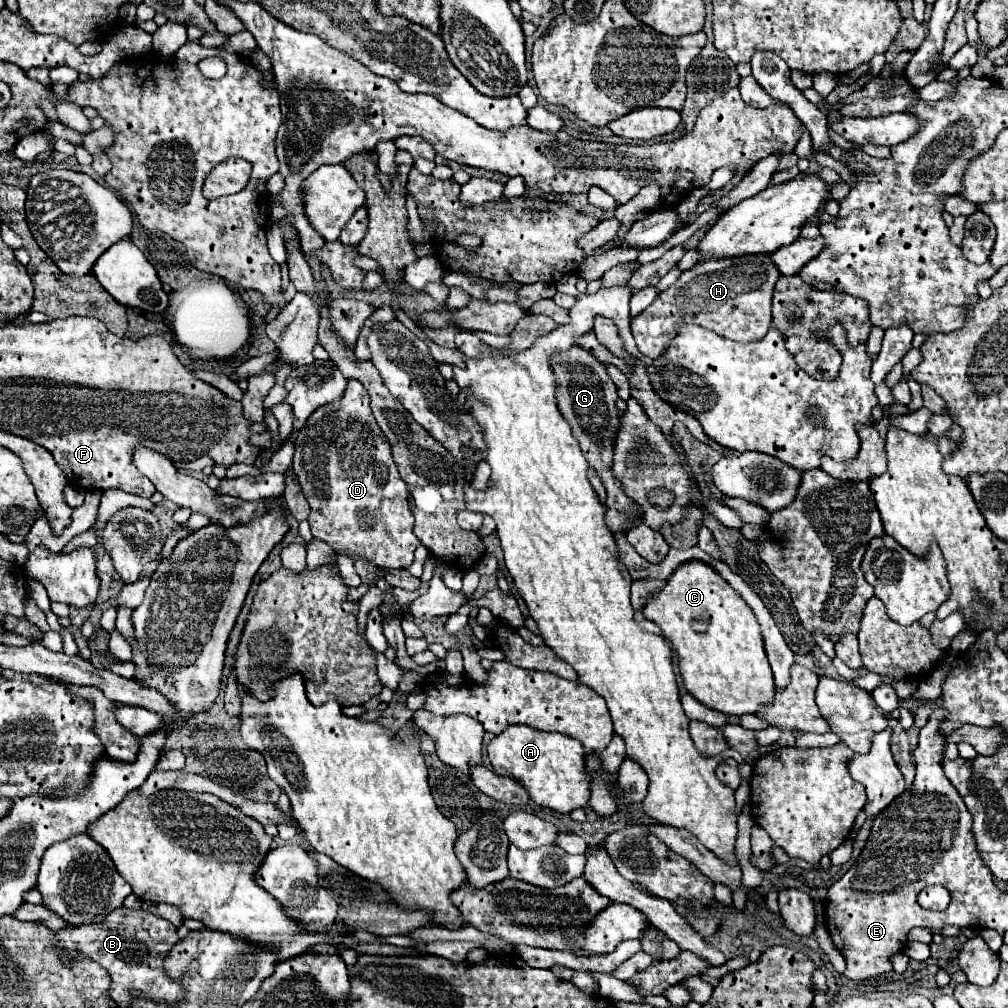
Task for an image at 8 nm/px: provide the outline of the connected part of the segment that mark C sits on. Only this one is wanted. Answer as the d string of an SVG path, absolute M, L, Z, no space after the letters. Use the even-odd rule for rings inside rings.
M688 560L680 564L666 578L664 588L648 598L648 602L642 608L642 614L646 620L652 620L654 624L658 624L664 636L672 642L678 654L682 682L696 700L724 714L754 714L762 704L772 702L774 678L772 678L772 670L766 658L760 624L754 612L750 610L750 606L742 600L742 596L710 564L702 560ZM694 620L704 620L708 630L696 632L692 628Z

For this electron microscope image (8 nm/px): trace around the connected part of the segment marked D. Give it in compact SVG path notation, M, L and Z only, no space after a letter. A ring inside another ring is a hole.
M348 380L348 388L342 396L342 400L336 400L336 402L330 402L330 404L324 404L320 406L318 410L312 412L312 416L308 418L308 422L304 424L302 430L298 430L298 436L296 436L296 454L294 454L294 462L292 462L292 468L300 480L300 486L302 486L302 494L306 496L312 512L308 516L308 524L312 528L312 534L314 538L320 538L320 540L326 540L336 552L350 552L350 554L356 554L356 556L366 556L368 560L372 560L376 566L380 568L408 568L412 562L414 562L414 550L420 546L420 540L416 538L416 534L412 532L412 526L414 526L414 516L412 516L412 510L410 510L410 504L408 504L408 486L406 482L400 478L398 470L396 470L396 464L392 460L392 454L390 454L390 444L384 436L384 432L380 430L378 422L374 420L372 412L370 412L370 396L366 392L366 388L358 382L358 380Z

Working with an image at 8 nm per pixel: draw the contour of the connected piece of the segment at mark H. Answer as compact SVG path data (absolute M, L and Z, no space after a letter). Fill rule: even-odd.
M750 254L732 258L706 258L682 272L674 286L660 292L658 298L636 318L632 318L632 334L638 350L648 358L658 358L680 322L700 324L736 342L754 342L768 332L772 322L774 284L782 274L770 254Z

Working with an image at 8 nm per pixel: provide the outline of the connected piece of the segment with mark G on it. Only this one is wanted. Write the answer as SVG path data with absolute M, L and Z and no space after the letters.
M572 346L564 354L556 354L556 378L560 382L558 402L560 412L564 414L566 422L572 426L574 438L580 442L582 454L588 460L590 468L600 476L606 488L606 508L616 508L619 512L634 512L636 505L630 500L622 488L622 482L612 472L612 458L614 458L614 444L620 426L620 412L616 408L616 386L606 374L606 366L600 364L590 352L582 350L580 346Z

